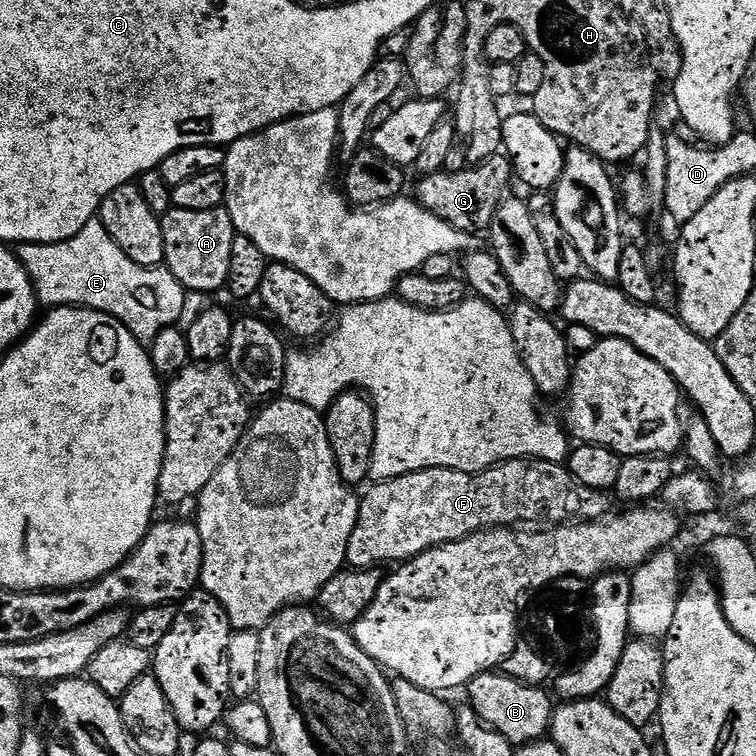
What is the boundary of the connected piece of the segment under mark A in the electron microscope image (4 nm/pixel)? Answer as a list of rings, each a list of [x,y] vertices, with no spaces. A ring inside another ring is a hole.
[[[227,207],[208,211],[182,211],[172,208],[161,217],[161,224],[163,242],[166,245],[164,264],[182,288],[196,292],[216,292],[227,285],[230,250],[234,250],[234,238],[238,235]]]

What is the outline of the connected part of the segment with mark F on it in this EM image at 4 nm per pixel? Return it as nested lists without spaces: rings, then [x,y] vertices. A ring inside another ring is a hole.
[[[525,458],[523,460],[508,460],[504,464],[495,464],[492,468],[487,468],[485,472],[459,472],[449,468],[427,468],[411,472],[405,476],[399,476],[393,480],[382,480],[371,485],[373,488],[368,493],[360,496],[360,509],[358,510],[358,522],[354,526],[354,534],[350,534],[350,546],[348,547],[347,563],[353,569],[358,568],[380,568],[384,564],[399,565],[405,560],[413,560],[418,554],[422,554],[431,548],[437,548],[439,544],[449,544],[455,540],[466,538],[475,532],[482,532],[485,528],[507,528],[509,526],[532,526],[535,520],[548,520],[549,525],[559,526],[565,522],[583,522],[585,520],[602,520],[609,515],[608,499],[609,493],[590,490],[590,486],[582,486],[573,478],[564,464],[555,464],[545,460],[533,460]]]

